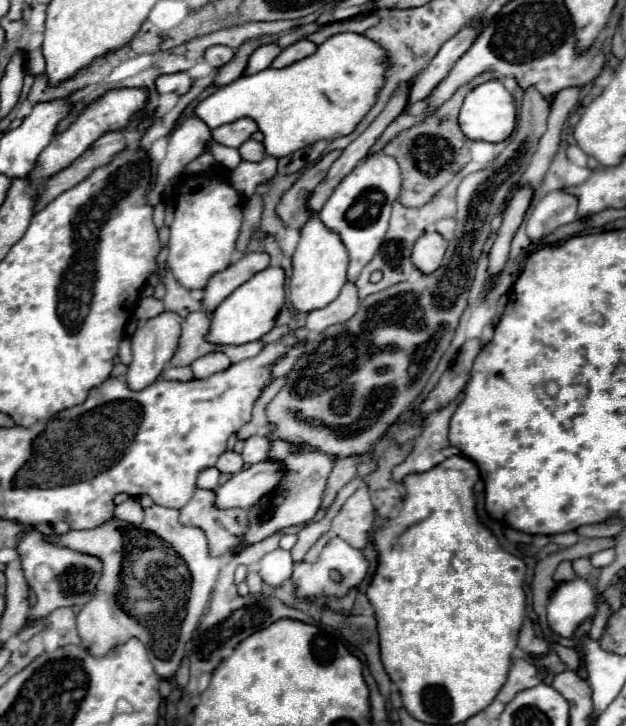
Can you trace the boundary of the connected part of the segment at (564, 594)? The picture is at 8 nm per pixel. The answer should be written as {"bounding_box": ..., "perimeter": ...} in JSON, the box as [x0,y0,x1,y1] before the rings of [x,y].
{"bounding_box":[548,579,596,637],"perimeter":[[[584,579],[560,583],[548,603],[548,625],[562,637],[574,637],[576,629],[596,613],[596,593]]]}

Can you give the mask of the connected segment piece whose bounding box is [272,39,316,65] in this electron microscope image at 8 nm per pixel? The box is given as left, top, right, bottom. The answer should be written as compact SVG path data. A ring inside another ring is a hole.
M300 39L298 43L292 43L290 47L284 47L280 51L280 55L272 61L272 65L292 65L308 55L312 55L316 51L316 45L308 39Z

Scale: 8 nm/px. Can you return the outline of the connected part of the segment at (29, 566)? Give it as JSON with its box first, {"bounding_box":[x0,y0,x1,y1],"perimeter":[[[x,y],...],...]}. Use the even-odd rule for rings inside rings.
{"bounding_box":[16,531,102,619],"perimeter":[[[40,531],[26,533],[20,539],[16,551],[22,559],[24,577],[38,597],[38,603],[30,611],[34,619],[48,617],[50,611],[56,611],[58,607],[82,607],[94,597],[102,573],[102,561],[94,559],[94,555],[82,555],[80,551],[58,547],[56,543],[46,541],[46,535]]]}

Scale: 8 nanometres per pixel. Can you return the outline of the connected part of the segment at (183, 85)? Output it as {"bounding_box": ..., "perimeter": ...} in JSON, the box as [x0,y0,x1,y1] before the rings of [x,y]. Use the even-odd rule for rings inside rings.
{"bounding_box":[156,73,192,95],"perimeter":[[[188,73],[160,75],[160,77],[156,79],[156,91],[158,91],[158,95],[166,95],[166,93],[184,95],[184,93],[188,93],[190,87],[192,87],[192,79],[190,79]]]}

